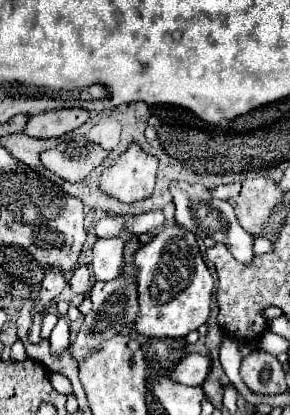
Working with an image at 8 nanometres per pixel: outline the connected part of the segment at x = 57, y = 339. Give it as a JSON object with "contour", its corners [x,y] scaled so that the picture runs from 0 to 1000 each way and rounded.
{"contour":[[[207,764],[207,773],[193,778],[193,788],[179,793],[179,807],[172,807],[172,831],[179,831],[186,851],[207,851],[207,846],[221,846],[241,831],[234,802],[241,802],[234,773],[221,764]]]}

